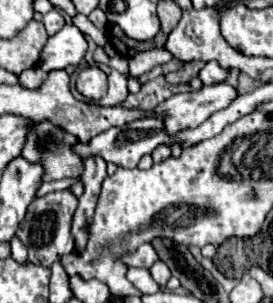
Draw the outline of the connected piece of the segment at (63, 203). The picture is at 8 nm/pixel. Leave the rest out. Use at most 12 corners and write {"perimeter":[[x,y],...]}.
{"perimeter":[[54,191],[30,203],[16,237],[32,263],[74,251],[78,199]]}

